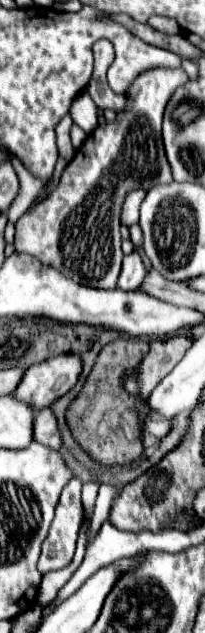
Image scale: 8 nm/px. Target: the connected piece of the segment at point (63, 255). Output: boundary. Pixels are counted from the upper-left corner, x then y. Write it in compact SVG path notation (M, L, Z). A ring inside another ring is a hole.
M154 67L140 73L128 87L126 107L116 119L98 125L88 135L50 197L16 221L16 251L38 257L42 263L86 287L116 289L122 265L122 197L138 187L152 189L154 185L174 181L162 145L162 113L174 89L186 81L188 75L182 67Z

